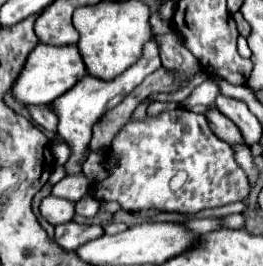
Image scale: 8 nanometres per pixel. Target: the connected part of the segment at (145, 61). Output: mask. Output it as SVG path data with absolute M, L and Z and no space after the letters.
M155 41L147 43L143 55L145 57L141 57L135 65L125 69L125 73L121 73L121 77L115 77L113 81L101 81L99 77L85 75L73 89L69 89L69 93L65 93L65 97L53 101L53 107L59 115L57 132L67 141L67 145L71 145L71 157L65 165L67 175L81 173L81 161L85 159L85 151L89 149L89 141L91 141L91 127L97 123L97 119L101 119L107 111L111 111L115 105L119 105L149 73L153 73L155 69L161 67L159 49L157 49Z

